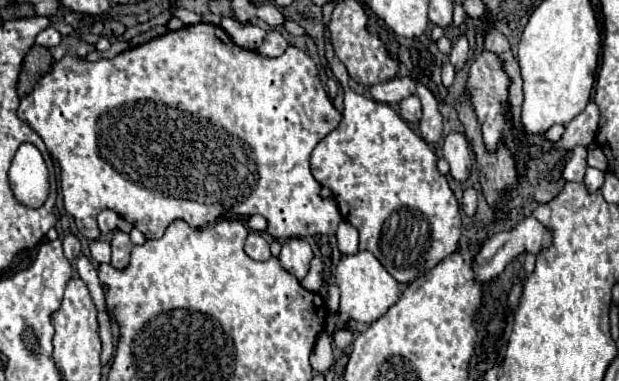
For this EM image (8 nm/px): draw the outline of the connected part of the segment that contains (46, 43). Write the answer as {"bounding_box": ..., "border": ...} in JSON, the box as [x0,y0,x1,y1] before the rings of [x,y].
{"bounding_box":[36,27,62,47],"border":[[[48,27],[48,29],[44,29],[44,31],[40,31],[38,33],[38,37],[36,37],[36,45],[42,45],[42,47],[56,47],[56,45],[60,45],[60,41],[62,41],[62,35],[56,31],[56,29],[52,29],[52,27]]]}

